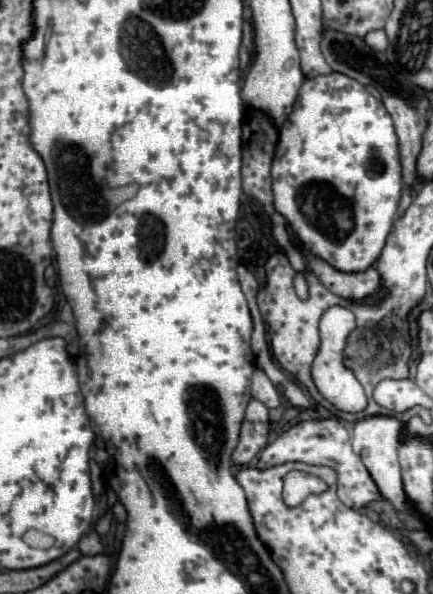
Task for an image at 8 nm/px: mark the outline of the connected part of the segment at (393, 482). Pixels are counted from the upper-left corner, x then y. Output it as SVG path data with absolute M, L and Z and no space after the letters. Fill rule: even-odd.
M395 417L361 419L355 423L355 429L353 429L353 451L361 457L361 461L369 469L369 473L371 473L373 481L377 483L381 495L389 503L393 503L393 507L397 511L415 513L405 499L405 491L403 491L403 483L401 483L401 469L399 469L399 461L397 461L397 441L399 441L401 429L403 429L403 423Z

